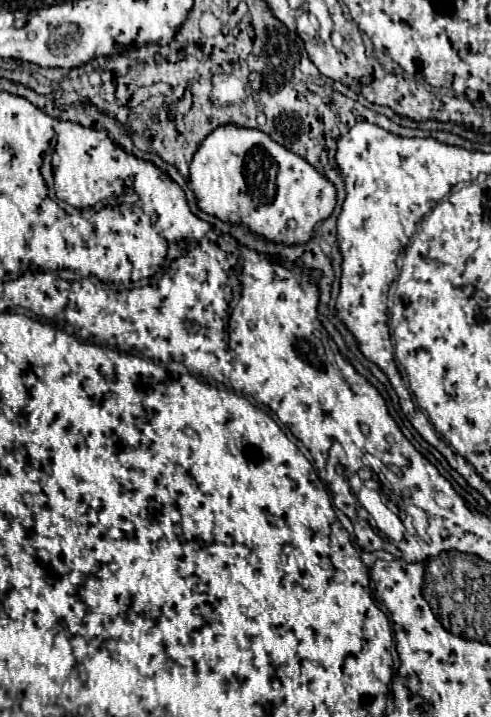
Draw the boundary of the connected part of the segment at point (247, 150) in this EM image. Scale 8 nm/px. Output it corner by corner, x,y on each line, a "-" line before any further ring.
224,125
212,131
200,143
190,163
190,183
200,211
214,215
220,221
230,221
232,225
244,225
254,235
288,247
308,243
314,237
316,225
328,219
336,205
334,185
320,177
320,173
302,157
288,153
288,149
276,145
276,141
272,141
266,133
256,129
236,129
234,125

